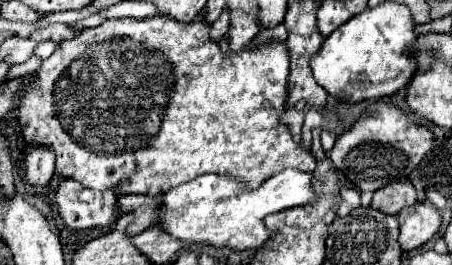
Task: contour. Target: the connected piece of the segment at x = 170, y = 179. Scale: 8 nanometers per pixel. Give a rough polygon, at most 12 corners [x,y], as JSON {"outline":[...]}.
{"outline":[[115,18],[21,98],[27,142],[87,188],[313,172],[289,50],[205,20]]}

